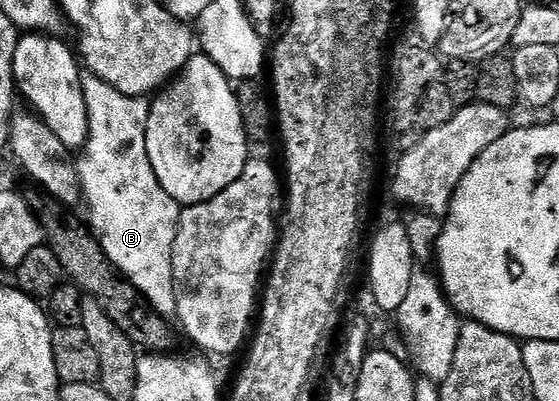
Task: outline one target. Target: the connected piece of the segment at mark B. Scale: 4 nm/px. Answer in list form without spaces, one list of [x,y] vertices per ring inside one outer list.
[[[87,73],[82,80],[82,91],[88,108],[88,140],[77,159],[78,185],[82,188],[81,201],[86,202],[90,213],[88,225],[98,243],[104,248],[108,260],[136,289],[143,294],[147,303],[163,316],[176,311],[174,295],[174,273],[172,272],[172,248],[176,244],[176,232],[180,224],[183,207],[156,180],[152,160],[148,160],[146,129],[150,115],[150,102],[145,97],[133,98],[124,92],[116,92],[104,80]]]

